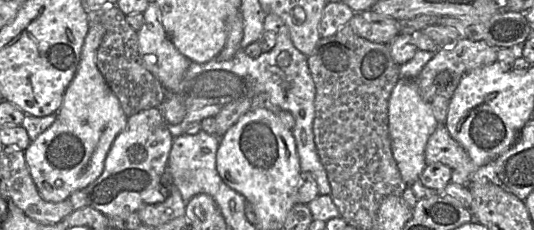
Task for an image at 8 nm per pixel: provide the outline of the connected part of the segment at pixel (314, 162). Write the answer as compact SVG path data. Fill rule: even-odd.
M283 25L279 29L275 46L268 52L262 52L257 58L249 57L241 48L228 61L213 59L206 63L191 62L176 90L168 93L182 96L186 106L183 121L180 124L168 125L173 137L183 134L190 123L201 122L209 117L214 118L225 105L231 102L252 99L260 93L268 94L273 104L290 112L295 119L295 126L291 131L295 139L301 171L309 172L314 176L320 195L331 194L327 173L314 141L315 84L308 67L307 56L293 45L287 26ZM281 51L287 51L291 56L291 62L286 67L280 67L277 62L277 56Z

